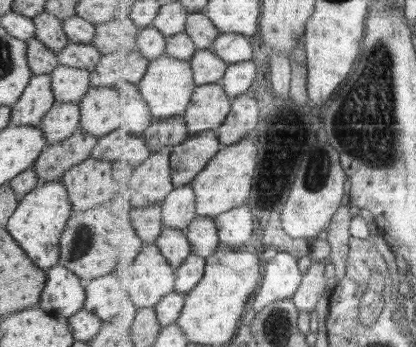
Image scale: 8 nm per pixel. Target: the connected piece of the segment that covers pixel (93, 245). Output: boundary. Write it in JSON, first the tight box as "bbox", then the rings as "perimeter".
{"bbox":[57,204,147,286],"perimeter":[[[102,204],[86,211],[73,212],[69,217],[59,239],[57,265],[75,273],[85,286],[93,279],[114,272],[115,267],[121,263],[134,263],[146,245],[147,242],[132,223],[130,214],[128,217],[121,217],[120,213],[112,213],[107,204]]]}

